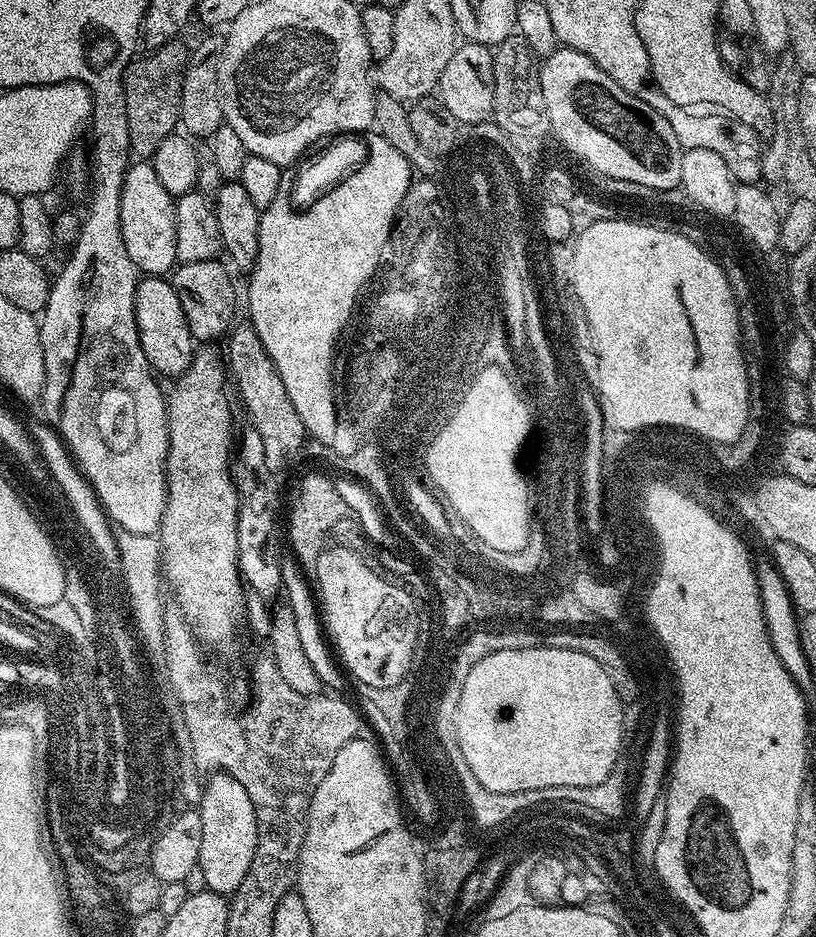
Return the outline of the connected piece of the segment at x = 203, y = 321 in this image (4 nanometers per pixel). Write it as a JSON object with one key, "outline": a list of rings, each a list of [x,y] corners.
{"outline":[[[219,259],[206,262],[186,262],[171,273],[172,288],[182,302],[182,310],[188,319],[193,341],[212,342],[227,337],[234,327],[232,315],[236,312],[236,288],[232,285],[232,276],[220,265]]]}

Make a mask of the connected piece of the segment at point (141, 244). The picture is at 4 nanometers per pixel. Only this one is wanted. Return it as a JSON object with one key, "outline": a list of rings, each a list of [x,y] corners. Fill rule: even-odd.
{"outline":[[[150,162],[133,163],[124,175],[120,225],[126,254],[144,276],[163,277],[177,267],[175,213],[176,200],[154,174],[154,166]]]}

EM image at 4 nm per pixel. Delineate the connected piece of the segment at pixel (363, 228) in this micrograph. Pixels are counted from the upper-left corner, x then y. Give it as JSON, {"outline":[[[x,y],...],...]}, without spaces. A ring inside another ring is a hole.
{"outline":[[[364,134],[355,141],[354,146],[362,146],[364,154],[358,164],[348,162],[348,170],[336,178],[332,184],[328,184],[310,204],[282,204],[279,198],[274,198],[270,206],[263,209],[260,218],[260,237],[258,238],[258,258],[256,265],[250,270],[252,276],[248,280],[248,316],[247,319],[254,326],[258,338],[262,338],[262,346],[266,346],[266,354],[274,362],[278,374],[282,378],[282,386],[286,386],[286,394],[290,394],[290,402],[294,402],[294,410],[298,410],[298,418],[302,418],[304,431],[320,442],[327,438],[332,428],[332,400],[328,397],[328,387],[326,386],[326,358],[332,356],[332,336],[336,337],[336,329],[341,328],[344,316],[348,316],[348,308],[352,308],[352,296],[356,296],[356,288],[364,284],[364,276],[372,272],[372,264],[376,264],[376,256],[380,256],[380,244],[384,244],[384,232],[388,232],[388,220],[396,220],[402,206],[402,198],[407,197],[409,188],[414,183],[414,169],[412,165],[386,142],[378,134]]]}

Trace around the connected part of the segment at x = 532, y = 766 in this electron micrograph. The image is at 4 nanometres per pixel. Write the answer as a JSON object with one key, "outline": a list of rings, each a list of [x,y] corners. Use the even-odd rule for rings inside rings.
{"outline":[[[523,648],[522,650],[498,650],[494,654],[486,654],[466,674],[466,682],[462,682],[462,690],[458,698],[458,710],[456,711],[456,733],[458,734],[458,746],[462,750],[462,758],[466,766],[486,786],[486,790],[498,794],[514,794],[542,790],[546,787],[574,786],[592,787],[598,786],[604,778],[618,768],[616,759],[620,756],[620,747],[624,744],[624,712],[625,705],[620,703],[614,692],[613,683],[606,676],[605,670],[590,654],[582,654],[578,650],[556,648]]]}

